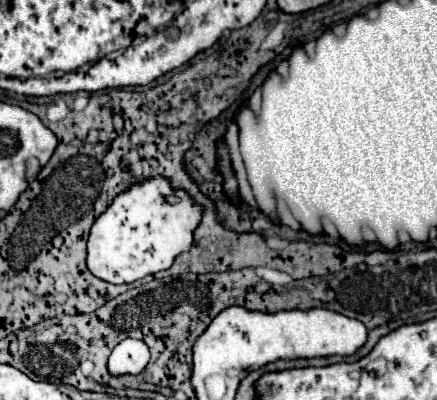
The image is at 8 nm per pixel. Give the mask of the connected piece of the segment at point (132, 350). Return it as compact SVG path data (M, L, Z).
M122 340L108 358L108 372L112 376L138 376L148 366L148 346L142 340Z

